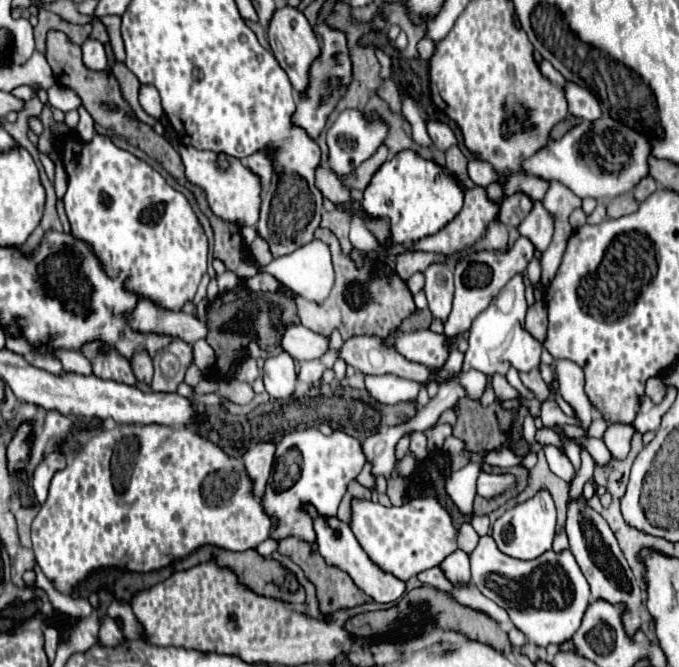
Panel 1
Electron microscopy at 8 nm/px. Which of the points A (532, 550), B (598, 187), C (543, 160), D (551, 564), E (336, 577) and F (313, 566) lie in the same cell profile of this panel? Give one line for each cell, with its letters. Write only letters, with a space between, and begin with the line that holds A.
A
B C
D
E F

